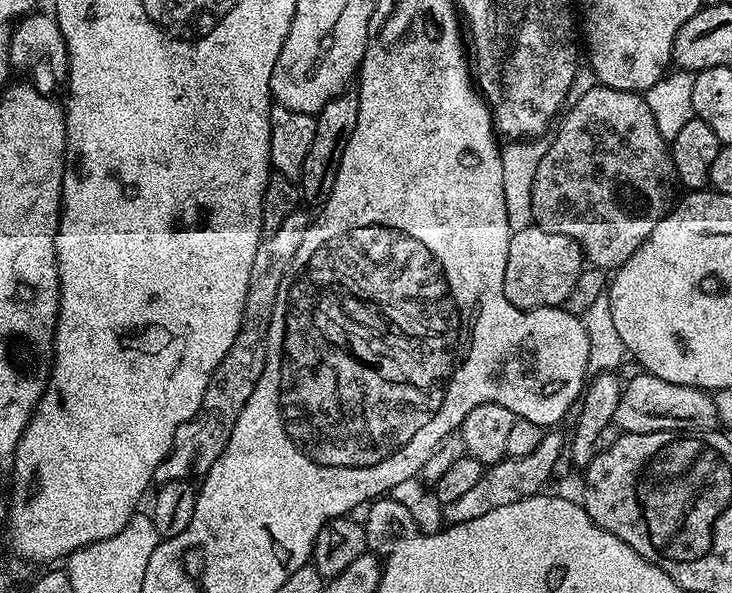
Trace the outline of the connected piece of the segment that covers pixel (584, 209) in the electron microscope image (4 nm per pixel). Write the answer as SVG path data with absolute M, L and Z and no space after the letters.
M603 86L588 87L586 92L581 97L576 98L571 107L563 113L559 124L560 129L557 130L552 145L549 143L545 147L544 157L538 162L537 173L534 176L533 218L535 227L550 230L550 234L566 234L566 238L574 238L580 244L587 263L593 268L603 268L605 270L621 268L638 251L642 242L646 242L646 238L650 238L650 230L654 230L654 226L658 226L658 222L662 222L662 218L666 218L666 214L672 211L677 203L676 188L678 189L678 181L669 141L664 140L662 134L658 132L658 126L654 124L654 114L650 114L650 106L646 106L641 93L623 92Z

